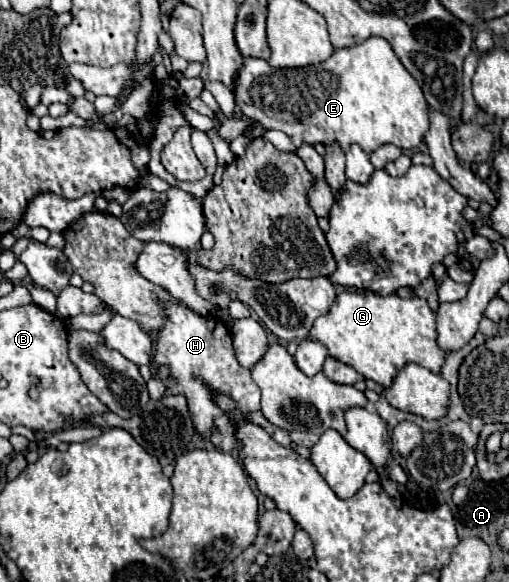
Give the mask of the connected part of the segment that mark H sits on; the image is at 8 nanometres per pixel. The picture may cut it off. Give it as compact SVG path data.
M170 301L164 307L164 313L168 315L168 323L162 327L158 339L156 339L156 363L158 365L170 365L170 375L184 387L184 395L188 399L188 409L192 413L192 421L196 431L208 439L212 431L212 419L216 415L222 415L222 409L218 409L210 399L210 389L230 395L238 401L238 407L244 413L252 413L260 409L260 389L250 379L250 369L244 369L238 365L234 357L232 347L232 335L230 329L216 317L200 317L194 311L190 311L186 305L176 305Z

